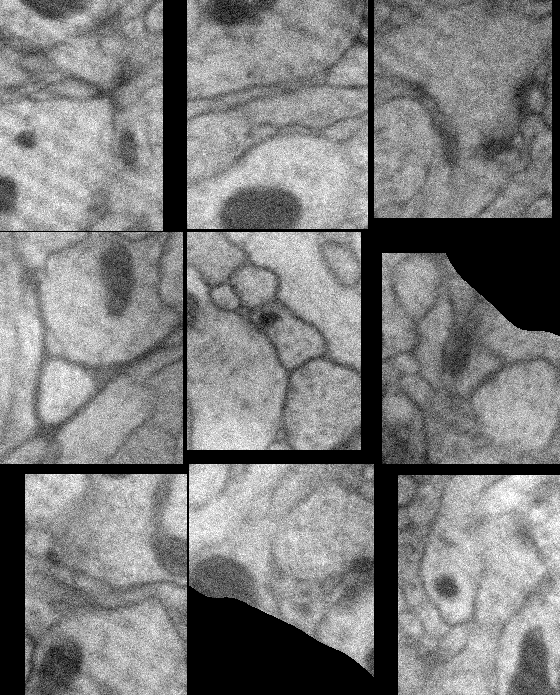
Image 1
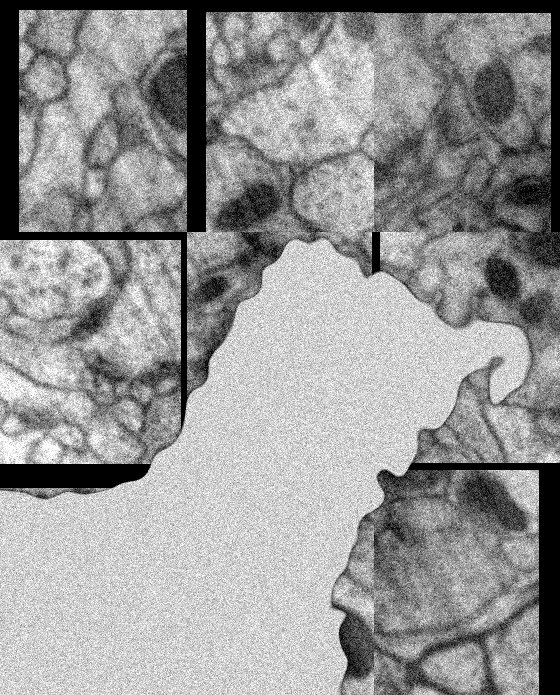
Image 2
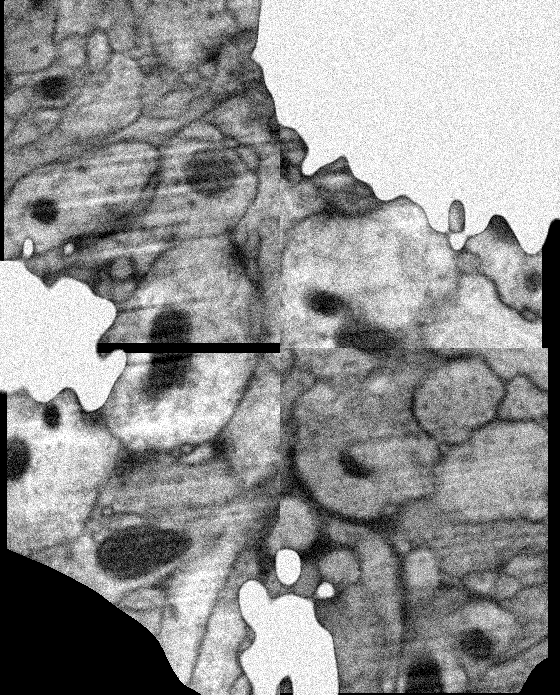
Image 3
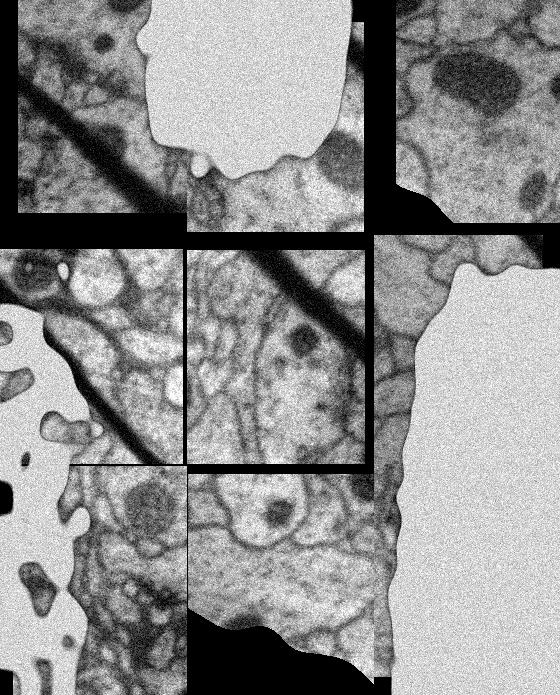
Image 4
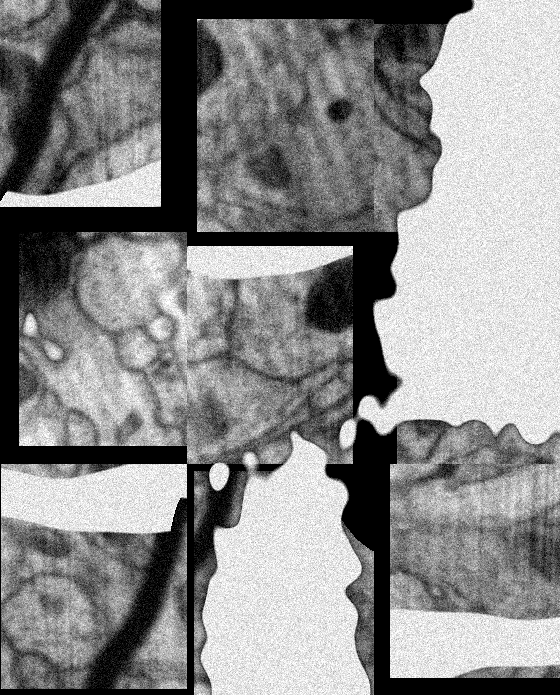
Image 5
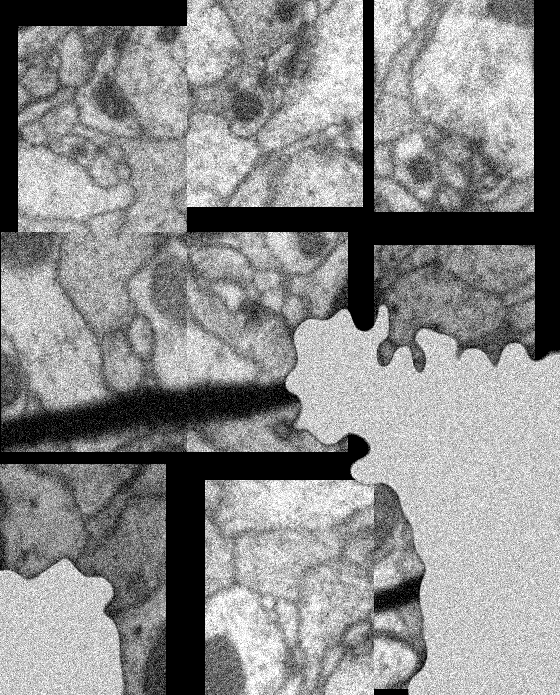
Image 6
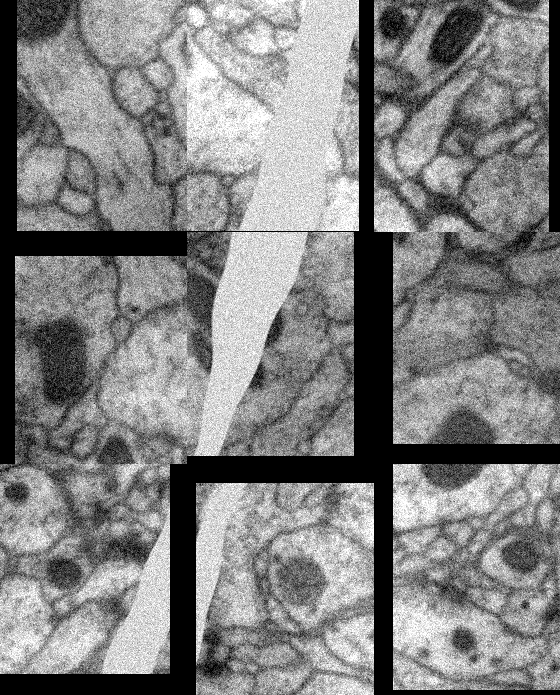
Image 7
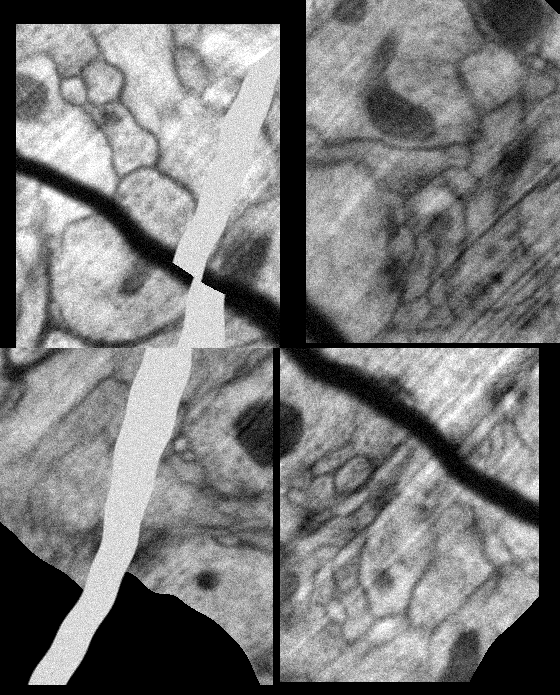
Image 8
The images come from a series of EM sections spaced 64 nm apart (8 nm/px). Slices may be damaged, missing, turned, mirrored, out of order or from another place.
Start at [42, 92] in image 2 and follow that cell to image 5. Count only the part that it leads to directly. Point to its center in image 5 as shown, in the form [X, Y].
[136, 350]

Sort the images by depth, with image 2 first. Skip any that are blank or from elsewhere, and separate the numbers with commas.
2, 1, 8, 6, 5, 7, 3, 4

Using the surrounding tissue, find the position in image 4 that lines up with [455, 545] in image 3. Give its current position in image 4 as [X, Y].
[176, 424]

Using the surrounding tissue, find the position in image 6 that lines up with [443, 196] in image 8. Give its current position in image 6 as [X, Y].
[398, 158]

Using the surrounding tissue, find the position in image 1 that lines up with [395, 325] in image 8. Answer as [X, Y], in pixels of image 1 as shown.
[362, 39]

